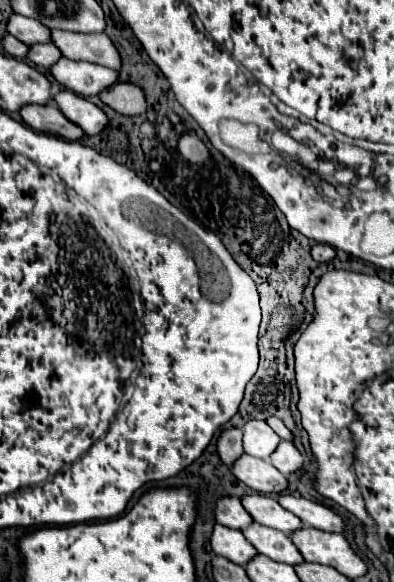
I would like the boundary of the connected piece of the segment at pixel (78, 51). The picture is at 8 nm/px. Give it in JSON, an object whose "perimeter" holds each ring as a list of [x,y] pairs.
{"perimeter":[[[50,31],[50,41],[60,49],[66,59],[120,69],[120,55],[106,33],[78,35],[70,31]]]}

